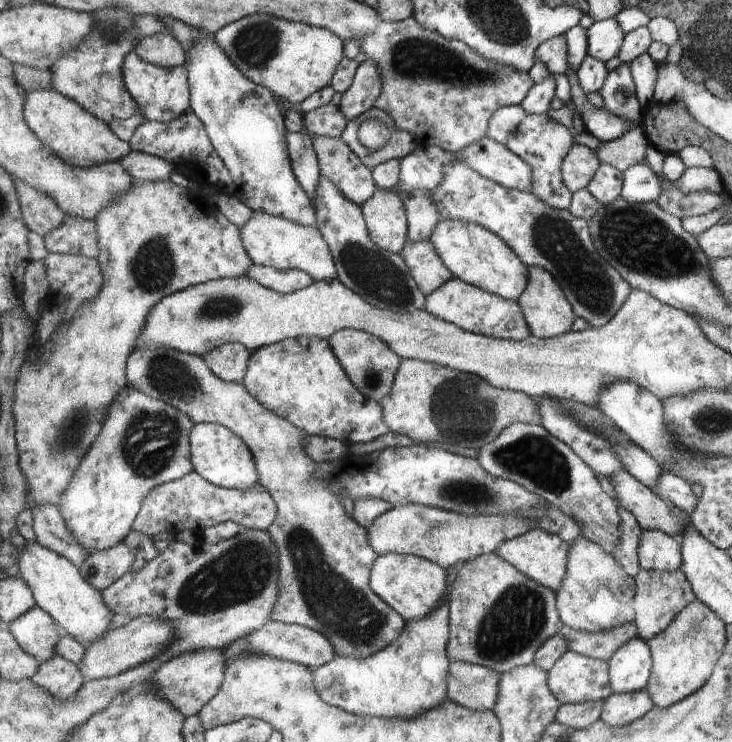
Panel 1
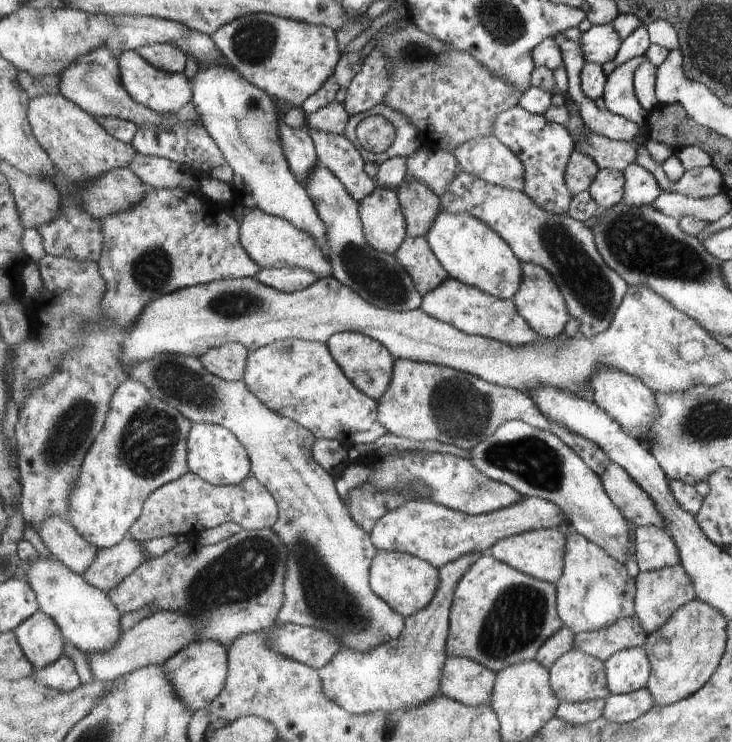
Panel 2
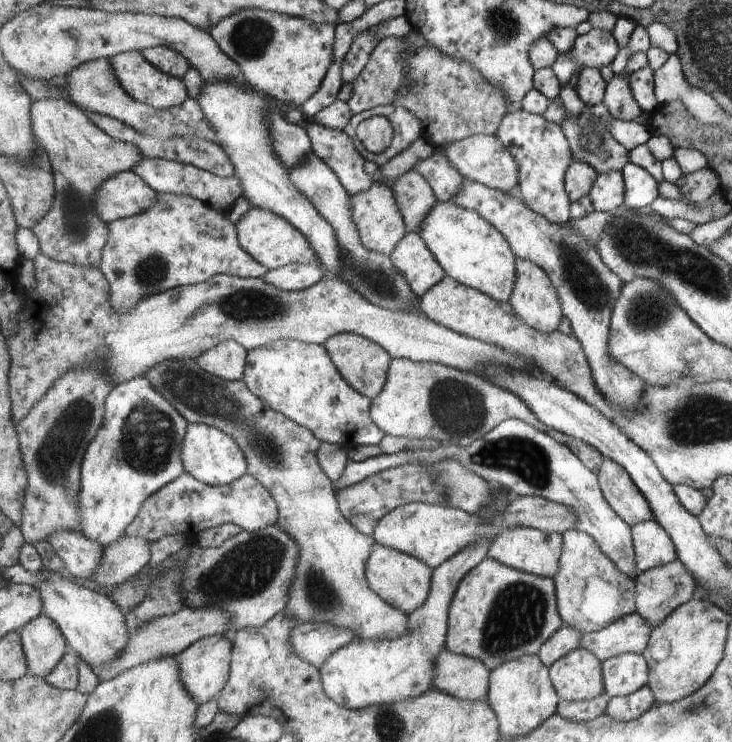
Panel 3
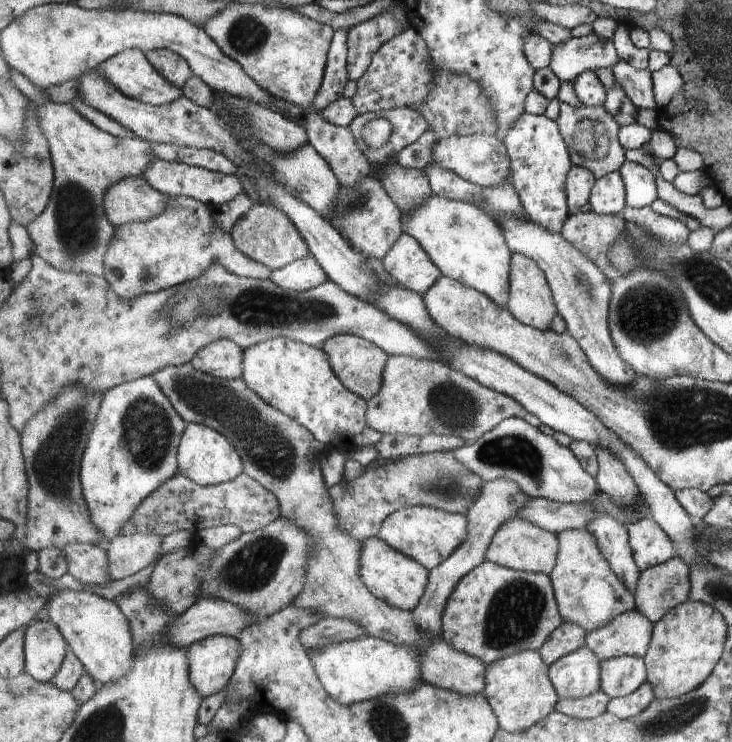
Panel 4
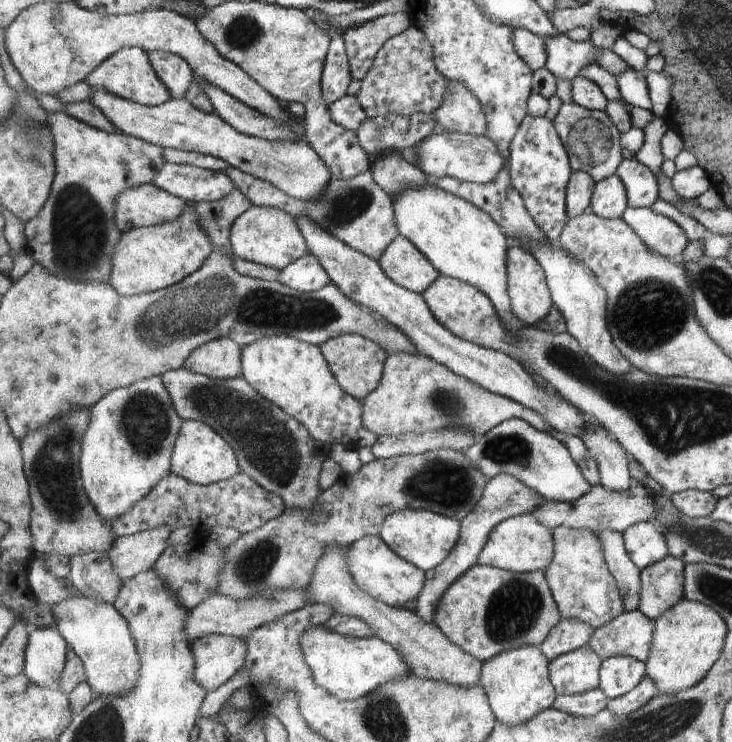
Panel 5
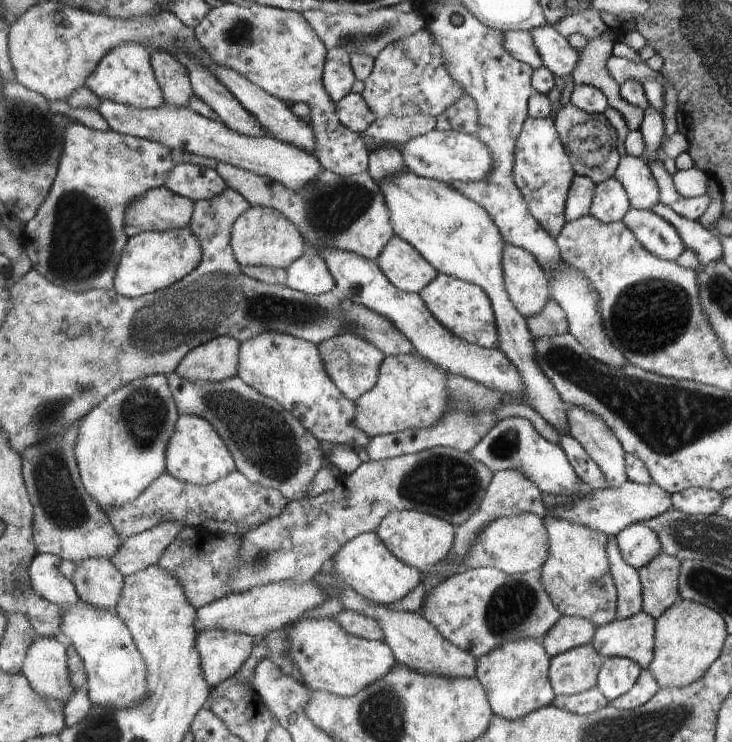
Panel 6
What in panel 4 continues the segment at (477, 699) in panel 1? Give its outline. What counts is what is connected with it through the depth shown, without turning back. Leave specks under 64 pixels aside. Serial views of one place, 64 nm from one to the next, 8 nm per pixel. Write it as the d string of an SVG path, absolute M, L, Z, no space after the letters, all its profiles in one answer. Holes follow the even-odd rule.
M443 637L430 640L428 663L421 665L423 681L464 695L476 695L486 687L488 666L465 651L458 651Z

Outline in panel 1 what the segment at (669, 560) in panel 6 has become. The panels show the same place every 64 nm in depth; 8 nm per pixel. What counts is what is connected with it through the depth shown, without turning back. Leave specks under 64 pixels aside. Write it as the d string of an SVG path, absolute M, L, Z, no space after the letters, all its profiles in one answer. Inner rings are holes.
M681 570L673 572L643 571L633 578L635 596L632 604L634 620L632 622L637 631L637 636L647 642L649 638L661 634L668 628L673 620L685 608L696 601L689 582Z

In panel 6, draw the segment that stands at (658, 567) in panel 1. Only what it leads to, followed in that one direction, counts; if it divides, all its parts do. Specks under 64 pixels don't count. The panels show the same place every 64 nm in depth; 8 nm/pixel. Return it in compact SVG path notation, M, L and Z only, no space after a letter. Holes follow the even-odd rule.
M647 525L626 526L616 535L616 541L625 562L635 570L640 570L661 553L660 541Z

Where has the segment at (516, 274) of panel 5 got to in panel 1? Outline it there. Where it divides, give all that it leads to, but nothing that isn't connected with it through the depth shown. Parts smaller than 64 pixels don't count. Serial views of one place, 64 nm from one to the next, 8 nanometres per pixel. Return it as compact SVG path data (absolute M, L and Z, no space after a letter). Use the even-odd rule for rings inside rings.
M529 267L529 286L519 298L518 304L524 311L529 329L534 336L541 339L561 337L563 334L571 333L571 326L577 318L560 283L547 270L537 267Z

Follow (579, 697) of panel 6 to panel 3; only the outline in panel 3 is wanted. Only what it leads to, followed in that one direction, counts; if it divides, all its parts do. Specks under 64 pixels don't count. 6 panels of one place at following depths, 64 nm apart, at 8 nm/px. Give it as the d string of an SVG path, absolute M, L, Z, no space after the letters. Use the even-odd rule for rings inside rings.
M605 693L601 697L587 701L560 700L558 714L571 722L585 723L596 720L606 714L610 697Z

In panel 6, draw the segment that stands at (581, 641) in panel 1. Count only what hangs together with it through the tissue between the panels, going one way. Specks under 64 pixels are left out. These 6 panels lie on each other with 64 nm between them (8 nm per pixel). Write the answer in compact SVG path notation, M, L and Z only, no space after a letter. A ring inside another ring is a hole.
M643 612L626 619L616 618L612 623L598 627L592 643L605 658L628 658L636 662L642 669L647 669L654 657L655 620Z

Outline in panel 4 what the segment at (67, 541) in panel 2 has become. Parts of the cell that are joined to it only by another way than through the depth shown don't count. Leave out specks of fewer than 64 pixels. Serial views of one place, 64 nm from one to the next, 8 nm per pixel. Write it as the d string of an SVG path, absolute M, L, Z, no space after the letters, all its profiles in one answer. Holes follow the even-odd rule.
M72 543L61 550L68 558L69 573L79 582L107 586L112 580L106 548L91 543Z

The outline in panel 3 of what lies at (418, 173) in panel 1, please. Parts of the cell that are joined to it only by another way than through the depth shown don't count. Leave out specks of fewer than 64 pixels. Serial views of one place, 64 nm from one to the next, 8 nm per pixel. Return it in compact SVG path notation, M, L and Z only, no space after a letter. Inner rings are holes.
M439 150L431 158L417 162L413 170L419 172L429 182L441 202L451 201L453 196L457 196L463 190L464 177L449 162L449 158Z

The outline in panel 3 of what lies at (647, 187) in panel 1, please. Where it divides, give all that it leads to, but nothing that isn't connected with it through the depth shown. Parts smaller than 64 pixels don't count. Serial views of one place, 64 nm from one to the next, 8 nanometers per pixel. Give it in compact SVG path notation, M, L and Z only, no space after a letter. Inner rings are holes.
M627 163L621 168L624 180L624 205L627 209L641 210L657 198L657 180L643 167Z

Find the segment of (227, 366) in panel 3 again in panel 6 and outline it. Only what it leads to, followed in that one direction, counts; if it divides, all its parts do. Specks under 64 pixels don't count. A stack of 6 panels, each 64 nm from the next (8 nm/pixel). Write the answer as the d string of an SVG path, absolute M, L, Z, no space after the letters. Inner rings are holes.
M217 337L185 355L176 373L192 383L221 382L238 375L241 343L233 337Z

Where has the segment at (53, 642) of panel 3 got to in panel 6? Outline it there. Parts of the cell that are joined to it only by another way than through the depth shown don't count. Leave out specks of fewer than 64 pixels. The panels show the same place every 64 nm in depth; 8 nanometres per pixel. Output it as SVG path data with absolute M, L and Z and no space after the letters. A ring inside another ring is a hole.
M36 636L24 662L23 674L43 696L58 700L63 706L77 692L71 684L68 643L61 637Z

